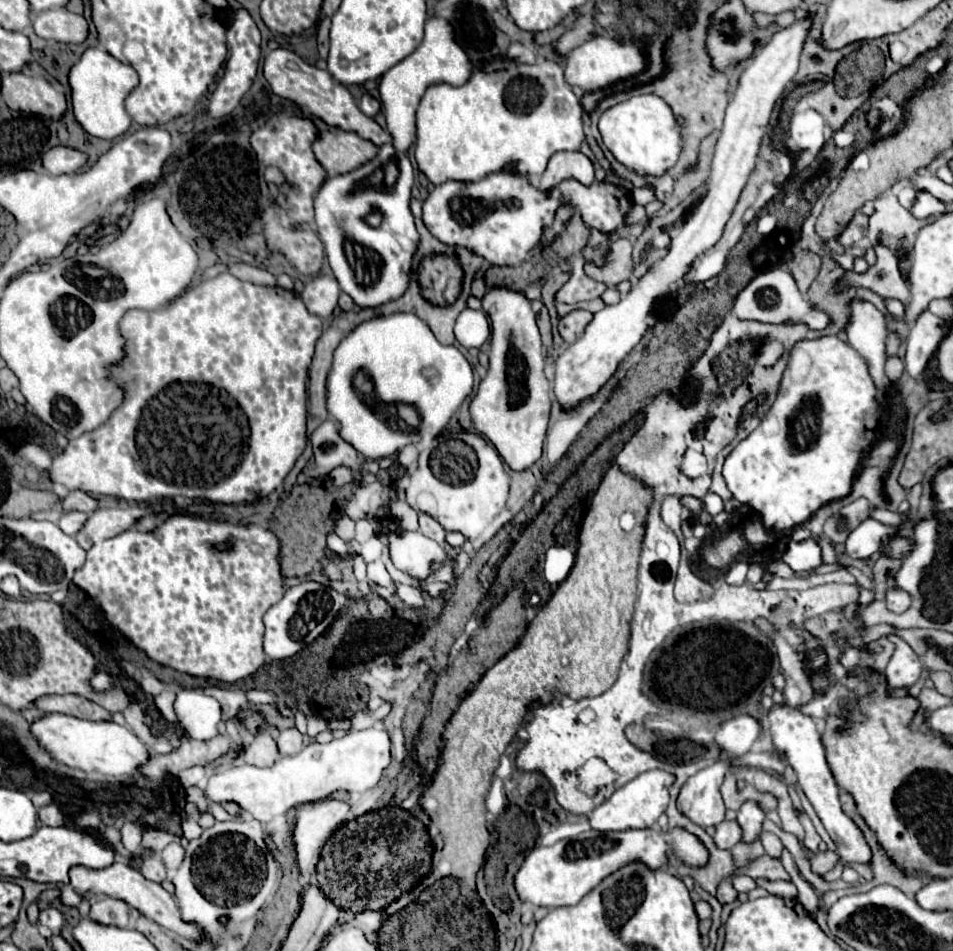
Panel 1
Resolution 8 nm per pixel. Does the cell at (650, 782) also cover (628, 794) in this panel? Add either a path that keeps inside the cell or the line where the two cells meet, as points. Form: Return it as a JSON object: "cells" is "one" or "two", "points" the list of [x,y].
{"cells":"one","points":[[639,790]]}

